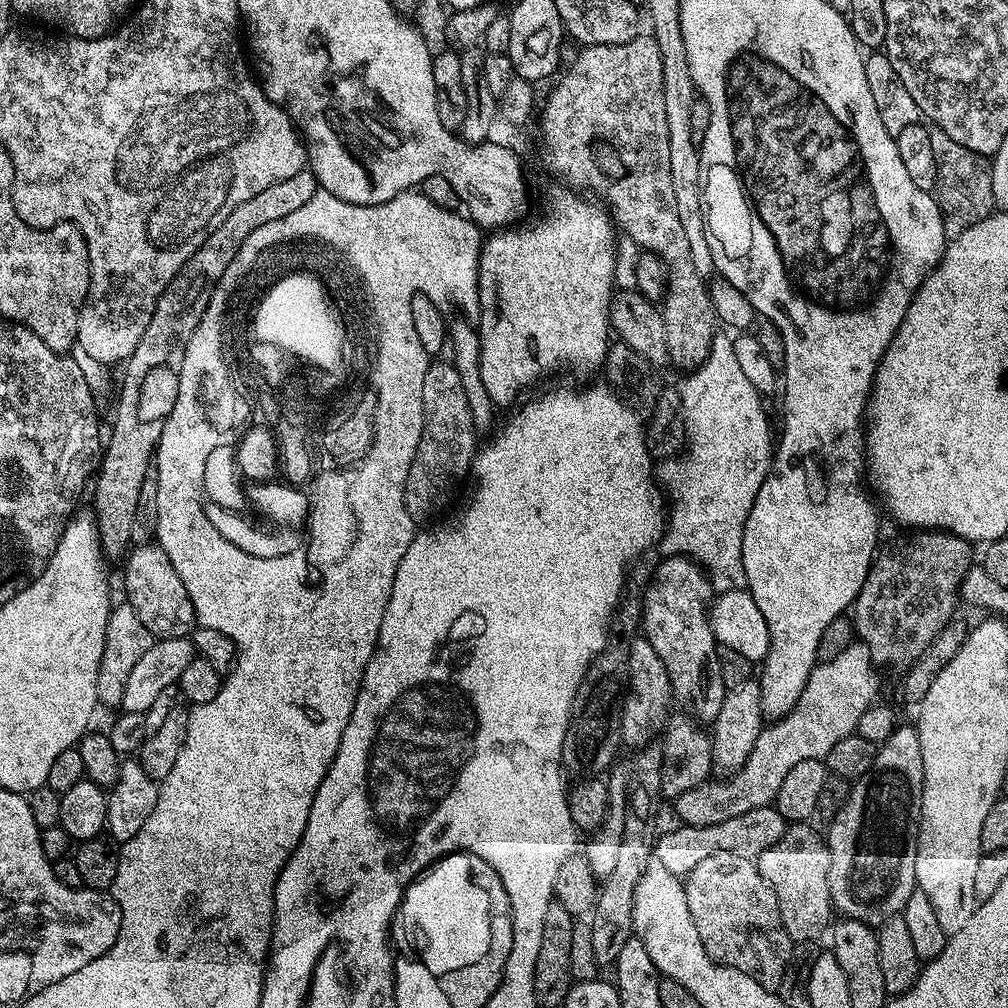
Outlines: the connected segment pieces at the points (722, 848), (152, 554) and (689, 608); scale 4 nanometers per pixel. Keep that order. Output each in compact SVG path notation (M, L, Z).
M774 806L759 807L748 810L745 814L738 814L735 818L728 818L714 826L690 827L676 826L676 829L657 837L654 845L655 861L666 870L679 877L687 876L698 862L702 862L715 853L730 853L740 858L755 859L776 845L784 837L788 829L788 822Z
M155 542L133 547L127 553L128 565L124 568L124 592L126 602L142 618L142 626L150 630L154 638L169 640L187 637L196 624L194 606L186 594L186 586L174 570L166 554Z
M669 556L661 559L661 564L656 568L656 577L644 596L644 628L642 634L654 646L658 658L662 658L662 666L666 666L666 674L670 678L672 694L677 705L681 704L683 711L697 721L712 722L719 710L725 694L722 674L718 670L718 647L712 627L708 621L708 609L713 599L714 591L708 585L708 576L703 572L697 561L683 556Z

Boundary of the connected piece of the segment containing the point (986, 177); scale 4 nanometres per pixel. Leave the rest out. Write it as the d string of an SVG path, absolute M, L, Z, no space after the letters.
M934 126L934 134L930 134L930 147L934 149L934 162L938 166L938 178L934 189L934 200L941 213L952 220L957 220L957 225L967 226L976 224L982 218L992 215L996 208L994 198L994 186L992 185L992 173L990 164L985 157L979 156L976 152L966 150L966 146L958 146L950 134L946 134L941 128Z

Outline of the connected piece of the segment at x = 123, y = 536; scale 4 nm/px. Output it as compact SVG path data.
M305 170L294 174L294 178L286 178L282 182L274 182L274 186L266 186L262 194L254 194L254 198L242 202L242 206L234 206L234 210L230 210L230 215L226 217L226 222L222 222L222 226L212 231L210 238L206 238L206 242L202 242L202 246L198 246L198 250L190 254L186 266L182 266L182 270L174 274L170 286L166 286L162 298L158 298L158 306L154 306L154 314L150 314L150 323L142 333L138 346L134 346L134 354L130 354L130 358L123 361L124 377L120 380L120 397L116 400L116 417L112 420L112 433L109 434L108 440L106 436L106 447L102 452L104 461L101 464L99 461L98 471L94 476L94 484L96 480L94 519L100 535L100 546L105 553L124 554L129 551L128 539L132 536L136 515L139 512L141 515L142 512L142 493L145 491L146 481L154 464L156 447L160 445L166 418L170 418L170 410L174 410L174 402L178 398L178 382L184 351L190 342L192 332L198 330L198 322L202 322L202 314L206 314L206 306L210 302L212 291L216 289L222 274L226 274L226 266L234 262L234 254L238 254L242 242L246 242L246 238L250 238L250 234L258 230L258 226L266 226L266 222L274 222L278 218L286 218L286 214L294 214L294 210L306 206L306 202L314 198L317 190L315 174L311 170Z

